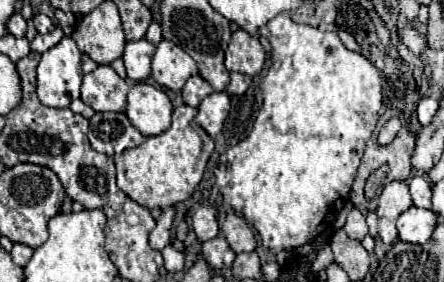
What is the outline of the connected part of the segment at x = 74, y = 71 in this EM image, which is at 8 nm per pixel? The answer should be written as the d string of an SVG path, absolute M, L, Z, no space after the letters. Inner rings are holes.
M70 37L42 53L38 63L38 99L46 107L64 109L80 97L82 61L80 49Z

